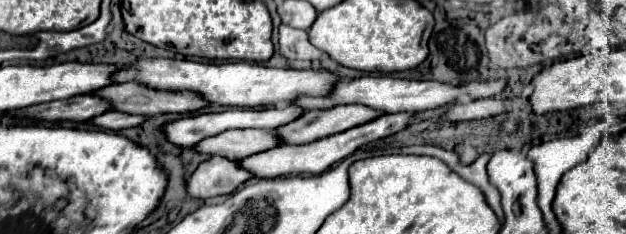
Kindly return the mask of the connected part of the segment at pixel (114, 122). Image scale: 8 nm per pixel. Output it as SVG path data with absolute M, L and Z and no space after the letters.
M106 112L102 116L96 116L92 122L100 128L106 128L106 130L122 130L122 128L140 126L146 120L148 120L148 116L132 116L132 114L124 114L124 112Z

